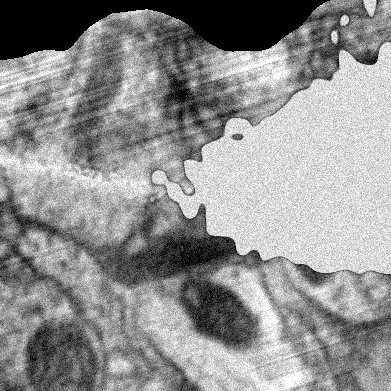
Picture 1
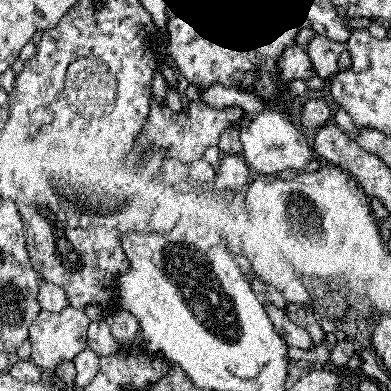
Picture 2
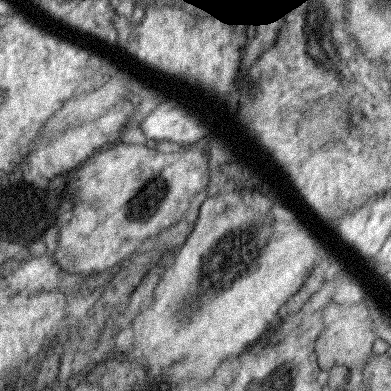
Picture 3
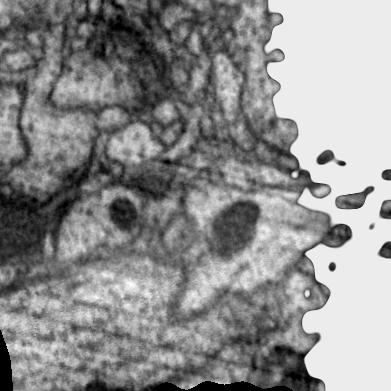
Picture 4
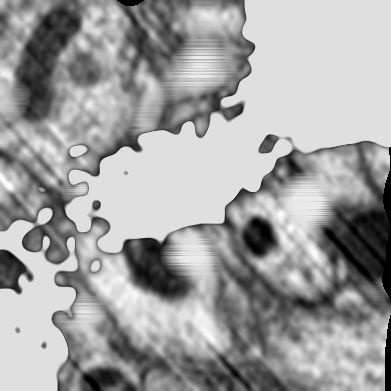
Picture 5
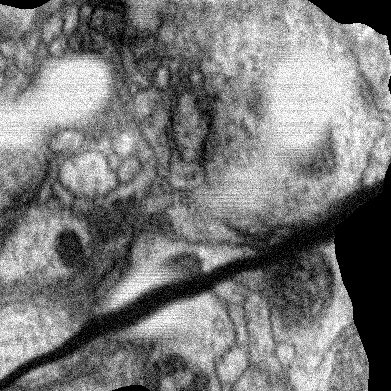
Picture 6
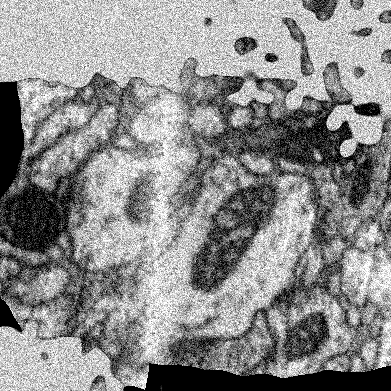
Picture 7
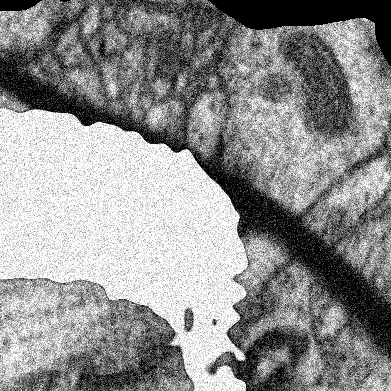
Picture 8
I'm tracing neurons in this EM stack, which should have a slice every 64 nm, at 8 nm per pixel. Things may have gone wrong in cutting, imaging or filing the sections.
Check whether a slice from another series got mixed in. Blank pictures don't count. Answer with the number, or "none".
none

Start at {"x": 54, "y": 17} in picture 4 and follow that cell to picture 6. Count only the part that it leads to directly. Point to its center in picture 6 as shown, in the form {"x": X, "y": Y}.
{"x": 32, "y": 41}

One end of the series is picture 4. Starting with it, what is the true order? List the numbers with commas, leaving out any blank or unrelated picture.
4, 6, 8, 5, 1, 3, 7, 2

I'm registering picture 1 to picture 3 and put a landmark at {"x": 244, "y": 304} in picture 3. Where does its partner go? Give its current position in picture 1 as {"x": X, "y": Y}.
{"x": 215, "y": 365}

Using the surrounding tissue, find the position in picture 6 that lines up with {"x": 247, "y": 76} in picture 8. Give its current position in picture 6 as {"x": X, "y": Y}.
{"x": 231, "y": 77}

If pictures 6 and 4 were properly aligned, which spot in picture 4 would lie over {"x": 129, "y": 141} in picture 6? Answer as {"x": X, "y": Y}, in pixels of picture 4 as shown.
{"x": 170, "y": 107}

